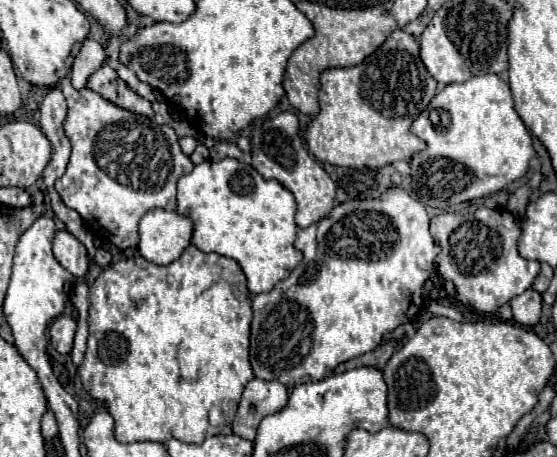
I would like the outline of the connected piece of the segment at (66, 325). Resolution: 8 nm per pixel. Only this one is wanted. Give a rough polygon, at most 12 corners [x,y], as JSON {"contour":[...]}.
{"contour":[[60,315],[50,325],[50,345],[60,355],[72,351],[76,321]]}

